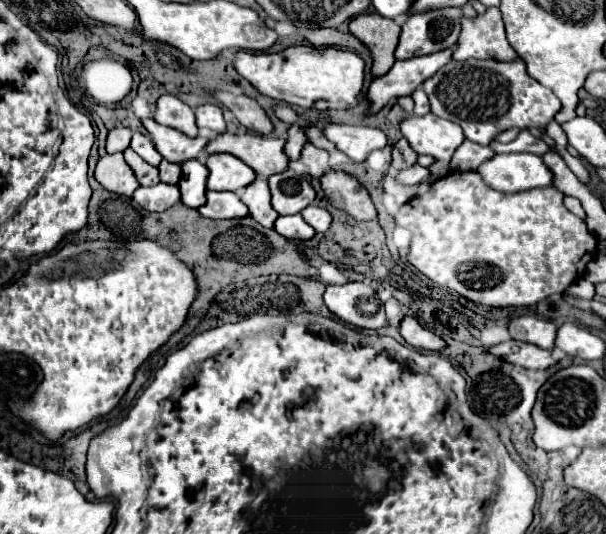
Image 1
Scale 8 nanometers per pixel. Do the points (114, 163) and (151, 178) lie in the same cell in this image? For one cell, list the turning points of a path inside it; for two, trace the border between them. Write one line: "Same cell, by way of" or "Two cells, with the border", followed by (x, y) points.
Two cells, with the border (123, 153), (125, 162), (133, 169), (140, 186)

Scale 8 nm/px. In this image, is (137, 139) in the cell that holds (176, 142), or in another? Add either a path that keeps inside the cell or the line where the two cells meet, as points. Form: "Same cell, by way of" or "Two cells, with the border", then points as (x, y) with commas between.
Two cells, with the border (146, 133), (151, 137), (152, 141), (154, 141), (155, 148), (157, 148), (159, 154), (161, 154), (161, 156), (163, 156), (164, 159)

